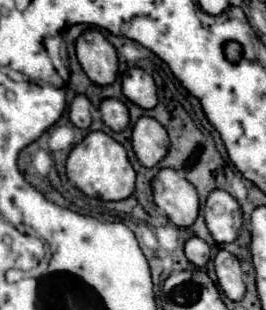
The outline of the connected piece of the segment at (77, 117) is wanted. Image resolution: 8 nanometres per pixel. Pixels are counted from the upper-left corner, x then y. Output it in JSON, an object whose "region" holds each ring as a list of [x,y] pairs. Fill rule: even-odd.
{"region":[[[77,96],[71,106],[69,106],[69,120],[73,126],[85,130],[91,124],[91,114],[89,114],[89,100],[85,96]]]}

